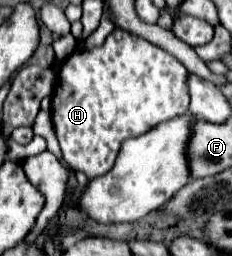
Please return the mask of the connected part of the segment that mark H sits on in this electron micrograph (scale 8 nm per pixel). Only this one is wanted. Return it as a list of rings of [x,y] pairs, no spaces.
[[[114,30],[112,34],[108,34],[102,46],[90,50],[88,48],[74,50],[62,62],[52,92],[52,124],[64,160],[74,170],[84,172],[90,178],[98,178],[106,174],[114,166],[120,146],[126,138],[140,136],[152,130],[156,124],[188,112],[188,104],[190,104],[188,74],[190,72],[176,58],[158,50],[144,38],[136,38],[134,34],[124,34],[124,30]]]

